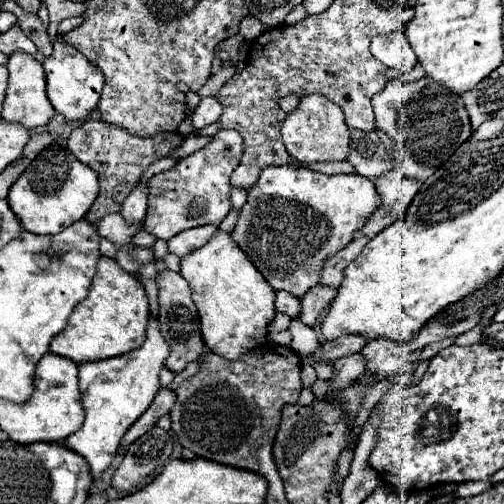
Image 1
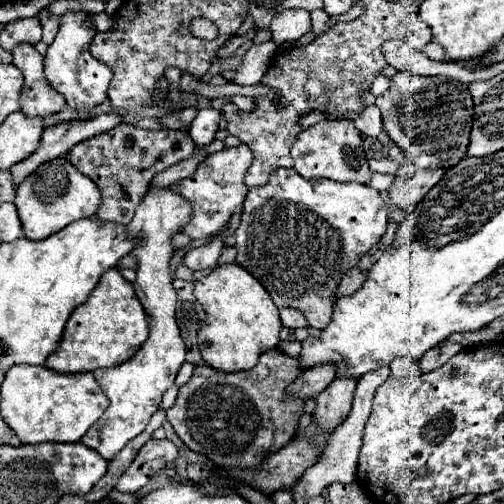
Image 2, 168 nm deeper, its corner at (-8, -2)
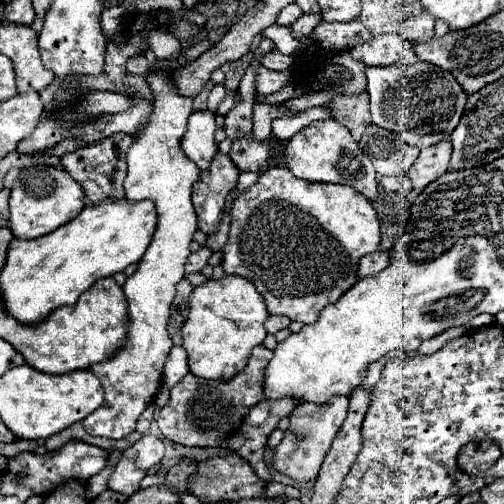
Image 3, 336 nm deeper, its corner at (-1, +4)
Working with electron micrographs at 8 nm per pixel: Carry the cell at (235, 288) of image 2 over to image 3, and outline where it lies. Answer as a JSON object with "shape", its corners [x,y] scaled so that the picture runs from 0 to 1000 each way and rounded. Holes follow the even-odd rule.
{"shape":[[[442,550],[435,558],[415,554],[379,581],[375,629],[359,653],[363,688],[375,712],[375,740],[395,752],[454,756],[470,744],[498,704],[498,692],[518,685],[530,657],[522,649],[534,629],[522,589],[482,550]]]}

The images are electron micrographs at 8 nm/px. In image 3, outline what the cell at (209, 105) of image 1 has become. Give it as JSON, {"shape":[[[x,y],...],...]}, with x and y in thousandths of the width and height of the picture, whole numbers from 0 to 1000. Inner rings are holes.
{"shape":[[[387,220],[375,232],[371,264],[359,280],[359,292],[367,308],[399,335],[415,335],[419,315],[431,304],[431,280],[427,280],[427,228],[419,220]]]}

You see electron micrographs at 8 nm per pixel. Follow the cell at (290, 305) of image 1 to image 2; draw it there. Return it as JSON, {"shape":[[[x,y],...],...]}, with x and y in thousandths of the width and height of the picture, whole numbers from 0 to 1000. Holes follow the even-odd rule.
{"shape":[[[556,613],[556,633],[560,645],[571,653],[587,653],[587,649],[611,649],[611,637],[603,633],[603,625],[591,613]]]}

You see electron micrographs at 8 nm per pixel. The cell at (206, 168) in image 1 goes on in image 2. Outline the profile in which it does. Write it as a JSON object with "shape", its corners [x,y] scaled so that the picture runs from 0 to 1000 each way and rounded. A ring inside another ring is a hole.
{"shape":[[[476,284],[472,292],[444,292],[440,300],[413,308],[405,323],[393,327],[389,343],[337,367],[345,383],[373,395],[381,407],[381,431],[365,446],[361,462],[369,462],[381,474],[421,470],[448,446],[460,423],[480,415],[484,387],[492,383],[492,371],[484,367],[484,343],[492,339],[496,323],[500,323],[500,296],[488,284]]]}

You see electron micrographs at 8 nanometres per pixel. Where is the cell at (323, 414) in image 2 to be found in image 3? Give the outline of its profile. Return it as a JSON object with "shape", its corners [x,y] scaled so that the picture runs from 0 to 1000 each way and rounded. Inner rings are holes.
{"shape":[[[661,788],[653,804],[621,804],[621,800],[589,804],[581,819],[573,823],[577,831],[573,851],[565,855],[562,875],[554,879],[554,887],[542,899],[542,927],[589,958],[625,954],[633,942],[637,919],[649,895],[657,891],[657,879],[688,827],[688,808],[692,808],[688,788]]]}

